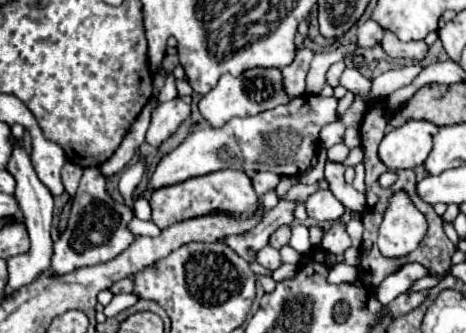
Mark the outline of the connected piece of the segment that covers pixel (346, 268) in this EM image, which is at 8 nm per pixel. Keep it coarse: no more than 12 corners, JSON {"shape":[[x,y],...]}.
{"shape":[[345,263],[332,266],[331,283],[353,283],[359,269]]}

